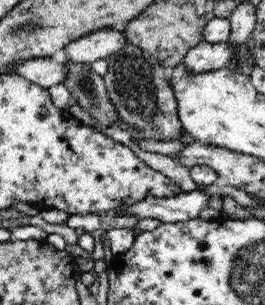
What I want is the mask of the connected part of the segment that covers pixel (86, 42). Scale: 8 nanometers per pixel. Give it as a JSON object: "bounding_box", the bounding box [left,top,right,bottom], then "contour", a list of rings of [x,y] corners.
{"bounding_box":[64,28,126,65],"contour":[[[113,28],[87,34],[65,46],[64,50],[67,62],[70,64],[92,65],[98,60],[108,59],[109,56],[117,54],[126,44],[124,32],[121,29]]]}

